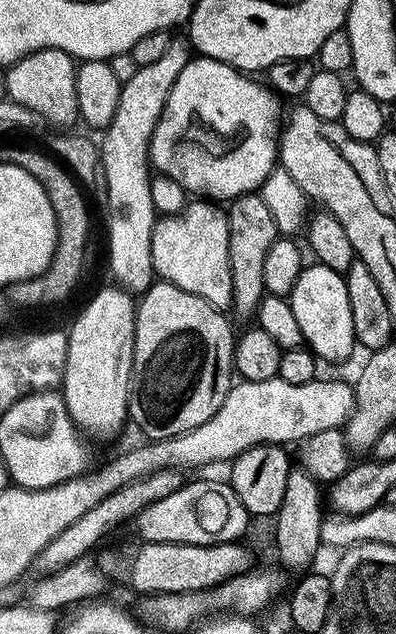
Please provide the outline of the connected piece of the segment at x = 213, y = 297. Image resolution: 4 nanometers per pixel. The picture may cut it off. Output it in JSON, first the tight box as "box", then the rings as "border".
{"box":[153,200,231,307],"border":[[[206,200],[194,203],[178,215],[164,216],[153,227],[153,267],[157,271],[163,269],[163,237],[171,233],[171,284],[205,298],[213,306],[223,307],[228,304],[231,288],[231,274],[227,272],[227,214]]]}

